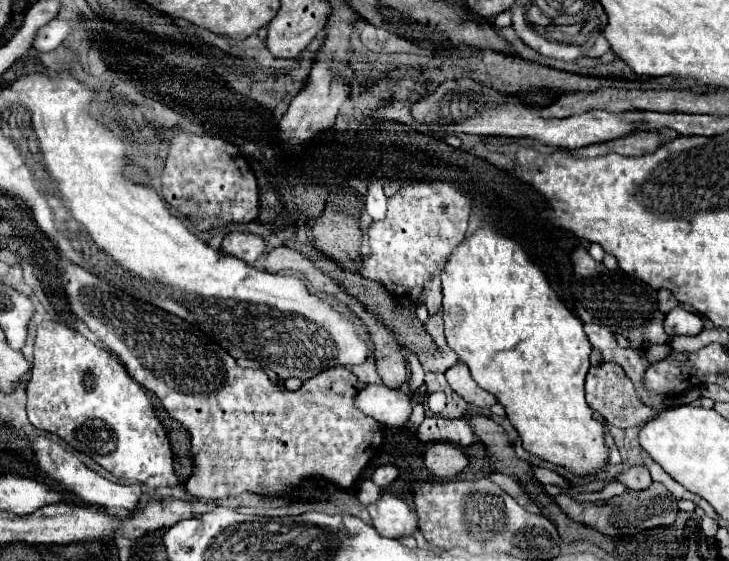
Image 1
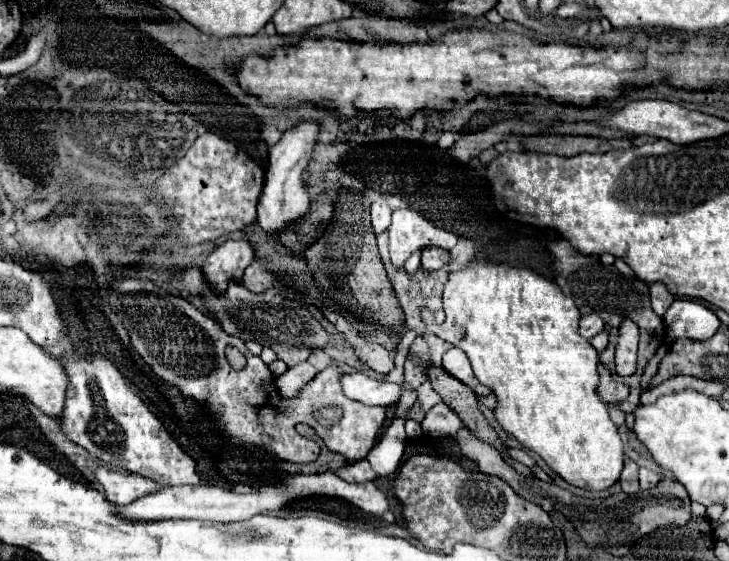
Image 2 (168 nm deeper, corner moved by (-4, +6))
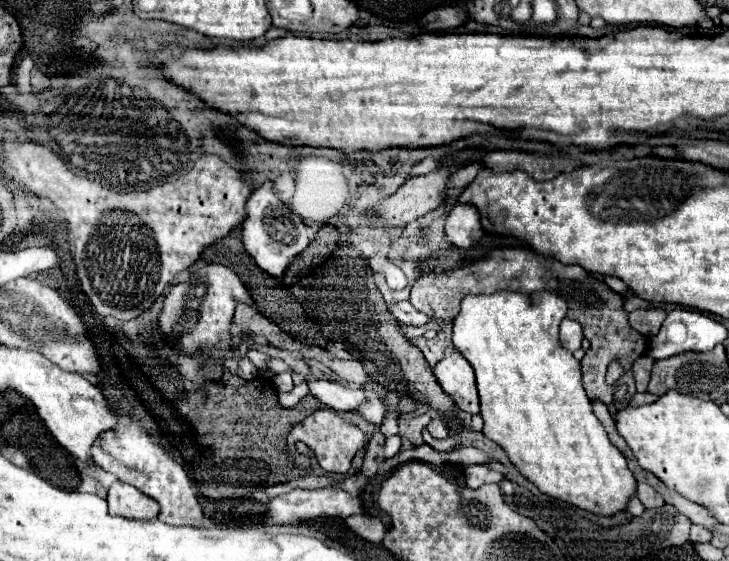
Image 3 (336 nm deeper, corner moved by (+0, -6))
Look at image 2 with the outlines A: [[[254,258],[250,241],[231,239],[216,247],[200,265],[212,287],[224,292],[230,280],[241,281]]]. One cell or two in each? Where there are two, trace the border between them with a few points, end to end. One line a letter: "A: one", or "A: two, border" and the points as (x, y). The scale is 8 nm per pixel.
A: one

